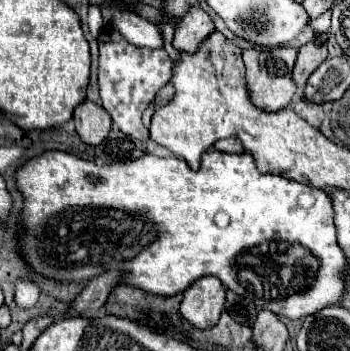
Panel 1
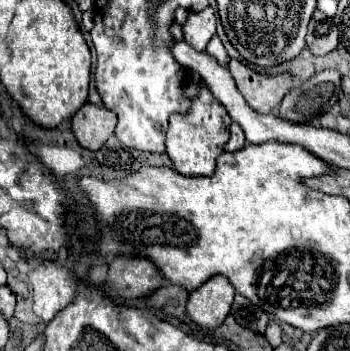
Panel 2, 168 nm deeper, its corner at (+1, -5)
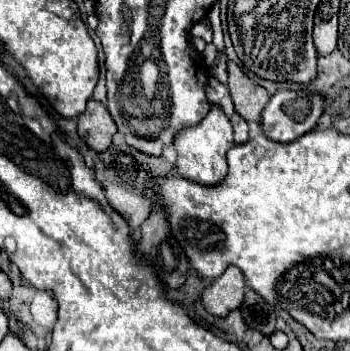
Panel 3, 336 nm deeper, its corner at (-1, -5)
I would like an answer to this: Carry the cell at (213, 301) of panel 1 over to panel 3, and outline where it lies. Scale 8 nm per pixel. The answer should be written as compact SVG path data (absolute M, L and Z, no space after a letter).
M229 266L219 278L215 278L211 286L203 290L201 304L209 314L225 318L229 312L241 306L243 294L245 294L245 278L239 268Z

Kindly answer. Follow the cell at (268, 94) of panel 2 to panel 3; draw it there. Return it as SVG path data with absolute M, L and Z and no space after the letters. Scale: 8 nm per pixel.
M227 62L227 72L229 72L229 92L235 102L235 110L245 118L245 120L261 120L261 112L269 102L269 94L263 86L255 84L235 62Z

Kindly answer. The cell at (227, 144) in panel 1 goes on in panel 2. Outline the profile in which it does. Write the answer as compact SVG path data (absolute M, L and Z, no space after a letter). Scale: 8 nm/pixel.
M231 124L231 138L229 138L229 142L225 144L225 150L227 152L237 152L237 150L241 150L245 146L245 136L243 136L243 130L241 130L241 126L239 124Z

